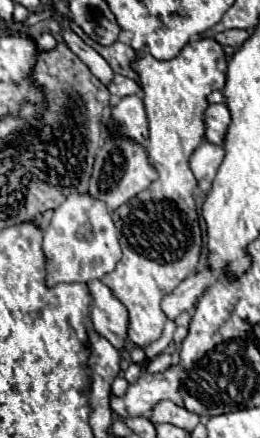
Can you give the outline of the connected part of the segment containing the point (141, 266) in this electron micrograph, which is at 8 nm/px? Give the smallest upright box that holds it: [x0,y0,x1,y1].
[100,39,226,347]

